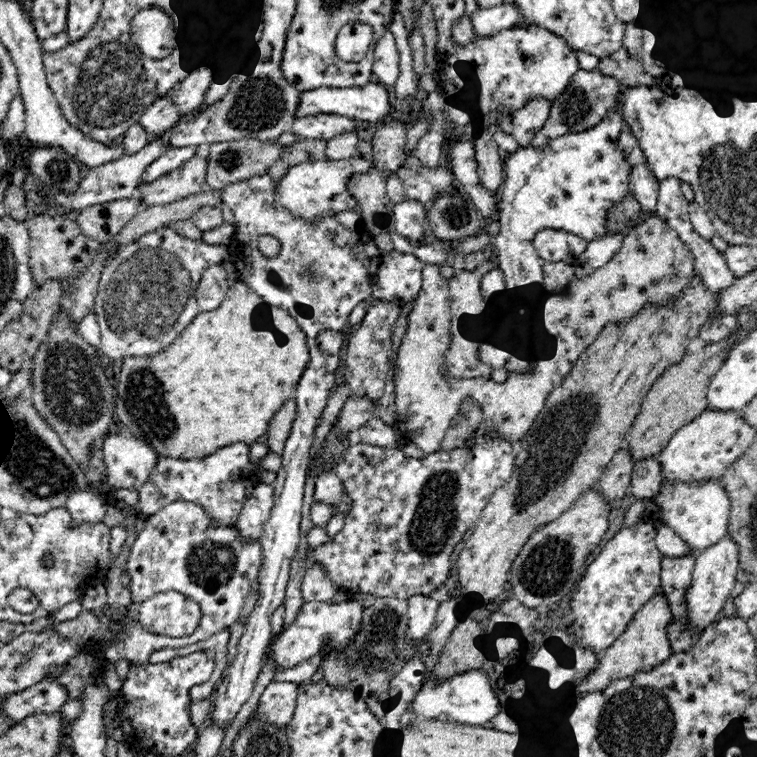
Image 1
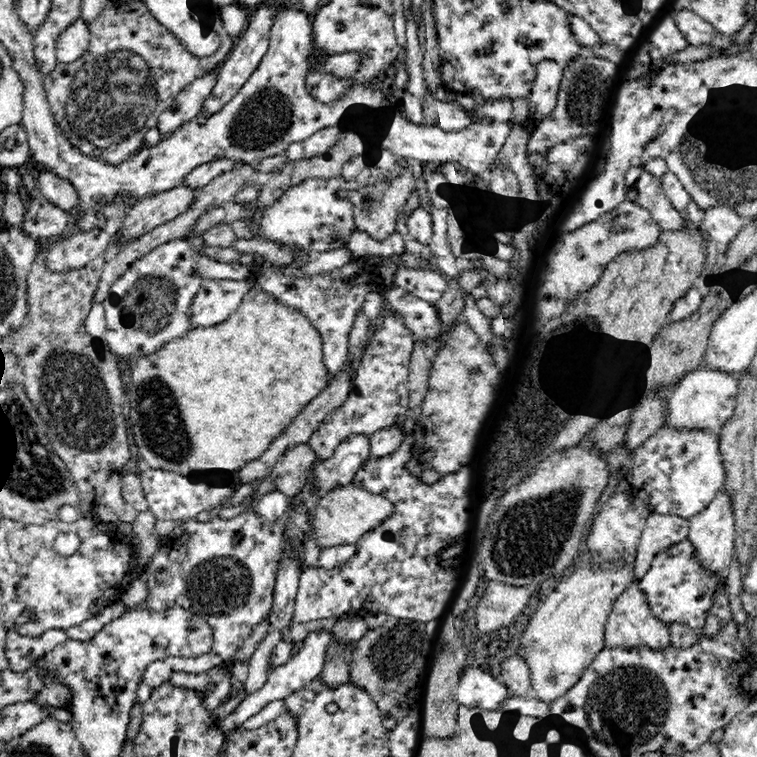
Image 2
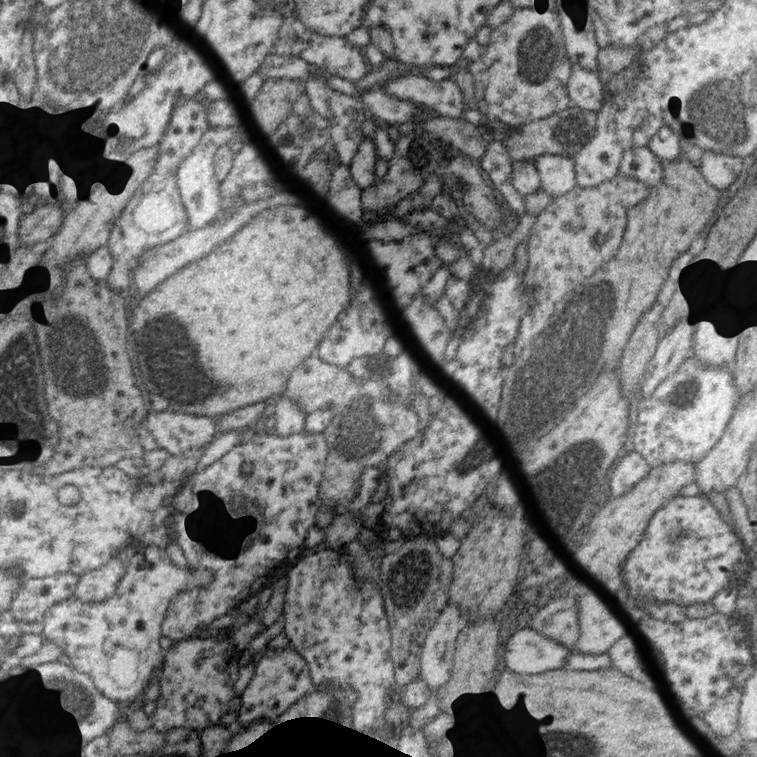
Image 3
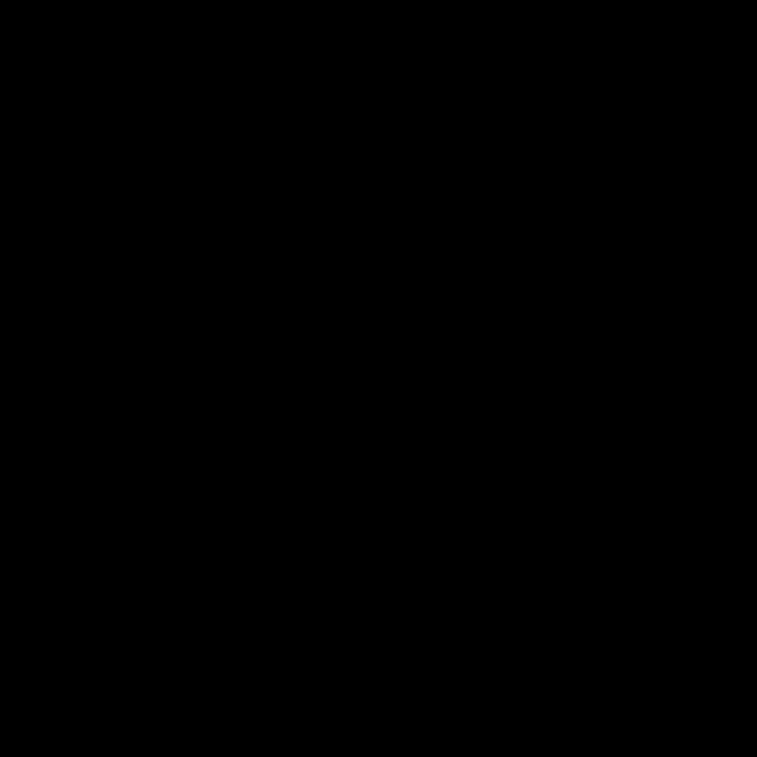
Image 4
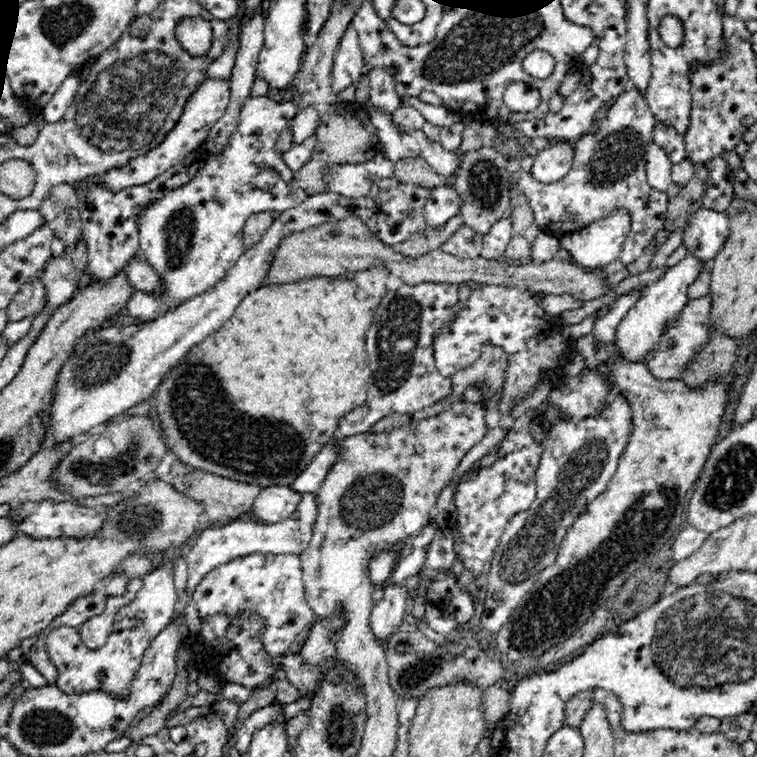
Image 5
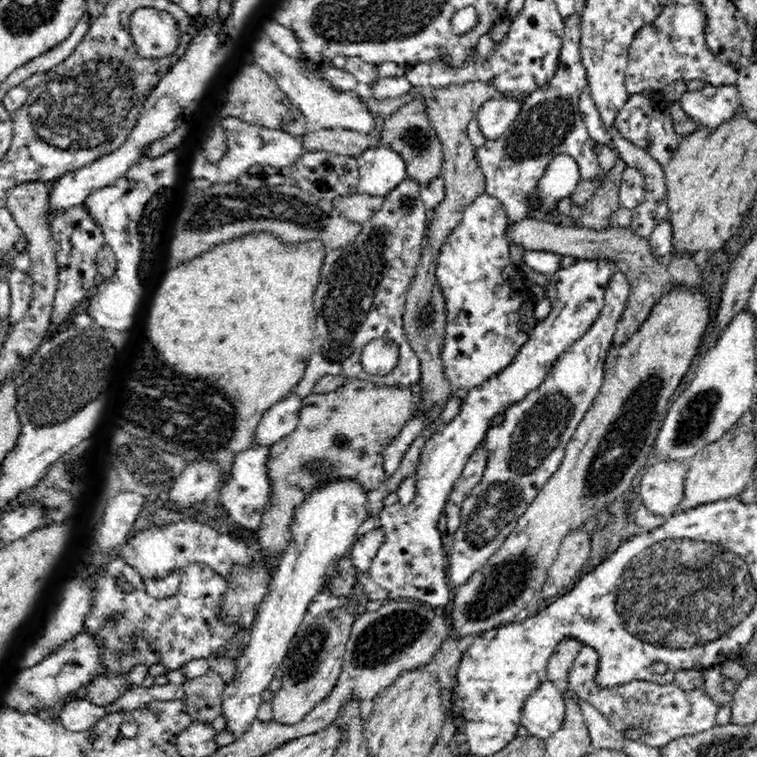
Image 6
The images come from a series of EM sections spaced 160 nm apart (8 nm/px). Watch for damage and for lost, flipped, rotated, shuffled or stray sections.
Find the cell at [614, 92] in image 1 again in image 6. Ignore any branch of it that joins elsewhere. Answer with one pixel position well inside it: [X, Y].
[551, 123]

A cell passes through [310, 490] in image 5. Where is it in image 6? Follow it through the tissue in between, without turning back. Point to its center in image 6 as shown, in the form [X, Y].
[281, 419]

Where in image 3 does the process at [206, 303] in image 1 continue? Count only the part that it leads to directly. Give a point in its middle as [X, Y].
[157, 265]

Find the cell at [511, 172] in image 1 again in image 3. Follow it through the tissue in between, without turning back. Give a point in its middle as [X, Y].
[558, 174]

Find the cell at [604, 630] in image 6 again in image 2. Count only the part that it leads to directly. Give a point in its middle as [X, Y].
[678, 591]

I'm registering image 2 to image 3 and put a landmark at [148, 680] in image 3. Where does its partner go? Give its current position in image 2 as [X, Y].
[131, 732]

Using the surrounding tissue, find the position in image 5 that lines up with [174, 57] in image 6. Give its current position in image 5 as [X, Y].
[205, 61]

